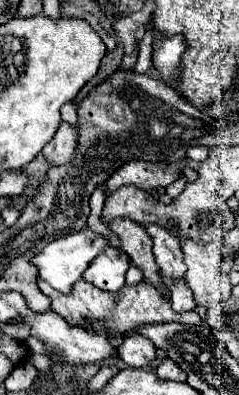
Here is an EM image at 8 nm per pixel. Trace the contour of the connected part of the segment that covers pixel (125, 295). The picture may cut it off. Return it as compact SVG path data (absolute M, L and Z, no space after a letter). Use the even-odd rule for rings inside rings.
M37 278L37 286L39 290L51 298L51 310L57 312L59 316L63 316L71 326L83 326L83 322L93 322L93 324L99 324L103 326L105 330L113 330L115 334L119 336L125 336L125 334L131 334L133 328L137 328L139 324L157 324L157 322L183 322L183 324L199 324L201 318L195 310L189 310L189 312L175 312L171 308L171 300L165 298L165 294L141 280L139 284L133 284L133 286L124 286L118 292L107 292L105 290L99 290L97 286L89 284L87 280L79 280L77 284L73 284L71 292L69 294L63 294L63 292L55 292L55 288L51 288L43 278Z

